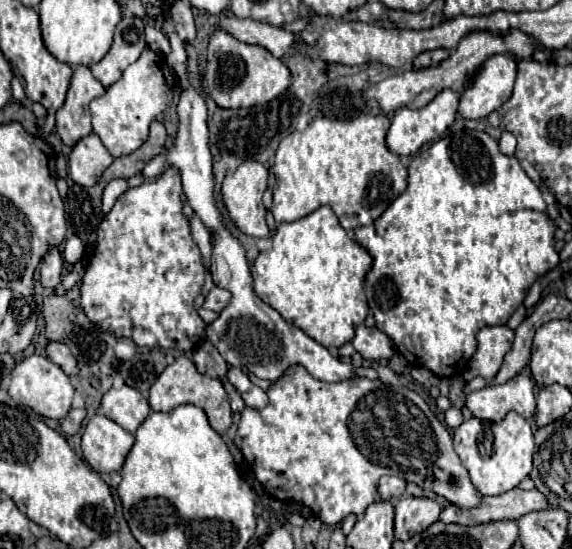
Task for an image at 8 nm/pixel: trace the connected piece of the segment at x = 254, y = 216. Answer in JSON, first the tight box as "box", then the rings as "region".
{"box":[221,161,272,238],"region":[[[245,161],[223,179],[221,195],[225,201],[227,213],[229,213],[231,221],[237,225],[237,229],[249,237],[263,238],[272,235],[265,218],[267,211],[262,202],[263,191],[267,189],[267,175],[269,175],[269,169],[265,165],[261,165],[257,161]]]}

